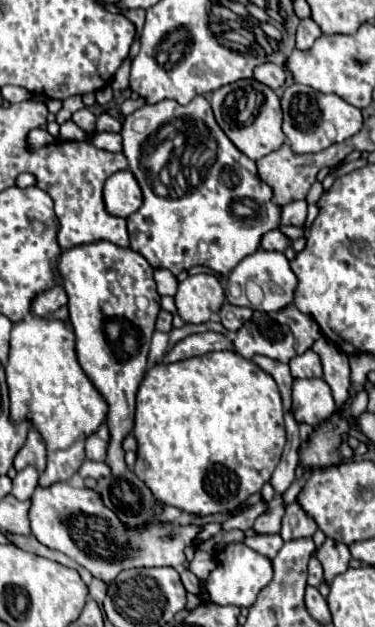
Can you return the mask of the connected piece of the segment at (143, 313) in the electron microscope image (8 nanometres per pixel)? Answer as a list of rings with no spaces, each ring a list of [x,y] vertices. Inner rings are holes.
[[[104,241],[64,251],[58,269],[64,279],[62,285],[68,293],[70,323],[76,333],[80,367],[110,407],[106,423],[112,439],[106,463],[112,467],[112,475],[98,479],[98,491],[106,507],[116,513],[128,513],[128,517],[120,517],[128,527],[158,521],[158,505],[148,487],[136,487],[140,481],[134,477],[134,473],[128,473],[122,449],[122,439],[134,427],[136,391],[144,371],[148,369],[150,337],[160,311],[160,295],[156,293],[156,283],[152,277],[154,269],[140,253]]]

